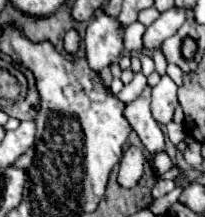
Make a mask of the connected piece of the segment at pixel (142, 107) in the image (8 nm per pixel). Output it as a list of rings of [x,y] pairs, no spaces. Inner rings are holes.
[[[150,87],[142,91],[142,95],[126,105],[126,119],[132,125],[132,129],[138,133],[140,141],[148,149],[150,155],[156,155],[158,151],[164,151],[164,135],[160,131],[160,125],[150,113]]]

